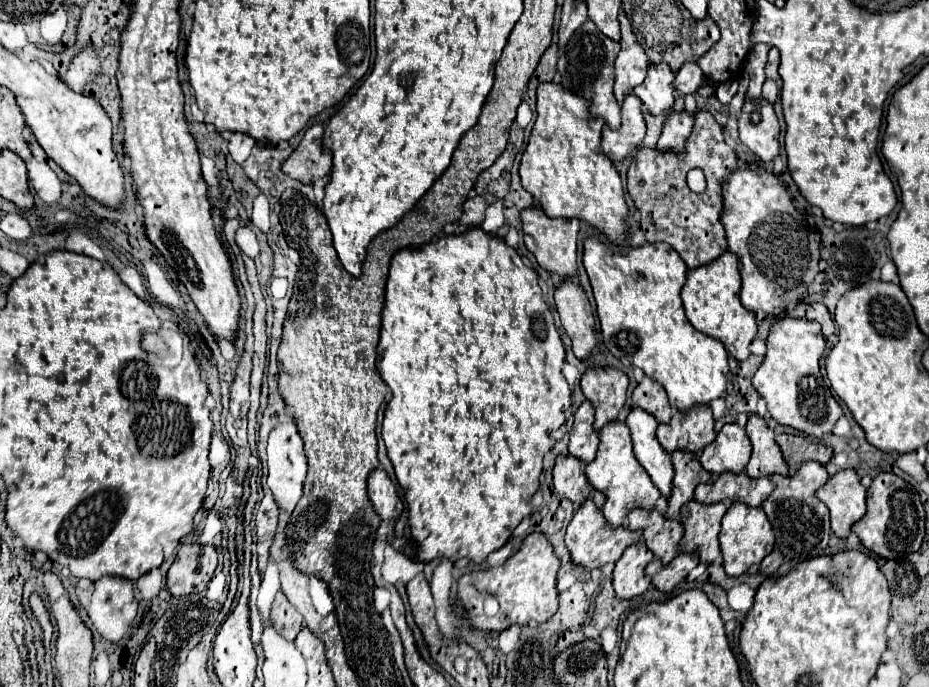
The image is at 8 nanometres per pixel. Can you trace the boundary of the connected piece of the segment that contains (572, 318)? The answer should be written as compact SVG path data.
M566 280L560 286L556 286L554 300L558 306L562 326L572 340L572 350L576 358L586 360L598 346L598 338L594 328L596 320L582 286L578 286L574 280Z

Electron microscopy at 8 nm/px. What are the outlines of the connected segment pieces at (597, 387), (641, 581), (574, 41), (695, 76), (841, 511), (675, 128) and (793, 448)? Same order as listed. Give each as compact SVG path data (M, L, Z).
M592 368L582 376L580 386L596 410L594 430L600 432L606 424L616 422L626 404L628 376L616 368Z
M642 540L624 552L614 566L614 590L618 598L634 598L648 590L650 578L644 574L644 568L648 562L652 562L652 558L654 554Z
M576 30L572 38L568 40L566 48L560 52L558 58L558 74L560 74L560 84L574 92L580 94L582 98L590 98L590 112L596 118L602 118L612 130L620 128L620 106L614 98L612 86L614 86L614 60L620 52L620 44L610 40L608 36L600 32L584 32Z
M684 62L676 74L676 90L682 94L694 94L704 82L704 74L696 62Z
M840 470L818 492L828 506L832 530L838 538L848 538L852 524L866 514L866 488L854 470Z
M680 112L680 114L670 114L666 124L664 124L664 130L662 130L662 136L658 140L658 146L656 150L658 152L672 152L676 156L684 154L684 148L686 148L686 142L688 142L688 136L692 132L692 126L694 126L694 116L686 114L686 112Z
M778 434L776 442L782 448L784 460L790 466L790 474L796 474L798 468L808 462L808 460L816 460L822 466L826 466L832 458L832 448L830 446L822 446L822 444L814 444L802 436L794 436L794 434Z

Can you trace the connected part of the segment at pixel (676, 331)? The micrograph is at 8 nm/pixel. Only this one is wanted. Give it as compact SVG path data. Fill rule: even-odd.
M588 238L584 242L582 262L594 290L602 340L616 358L620 358L622 354L634 366L642 368L648 378L660 382L666 388L670 406L674 410L688 412L696 404L698 406L710 404L710 400L726 396L728 372L730 372L728 352L718 340L698 332L684 316L680 290L686 282L688 266L684 264L680 254L672 246L664 242L656 242L656 244L644 244L640 248L632 248L632 250L612 250L598 238Z

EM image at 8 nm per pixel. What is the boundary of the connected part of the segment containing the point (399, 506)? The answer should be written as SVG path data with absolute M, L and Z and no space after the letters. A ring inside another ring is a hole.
M382 466L376 468L374 474L370 474L368 478L368 496L376 506L376 514L382 520L394 522L404 510L404 504L398 498L398 492Z

